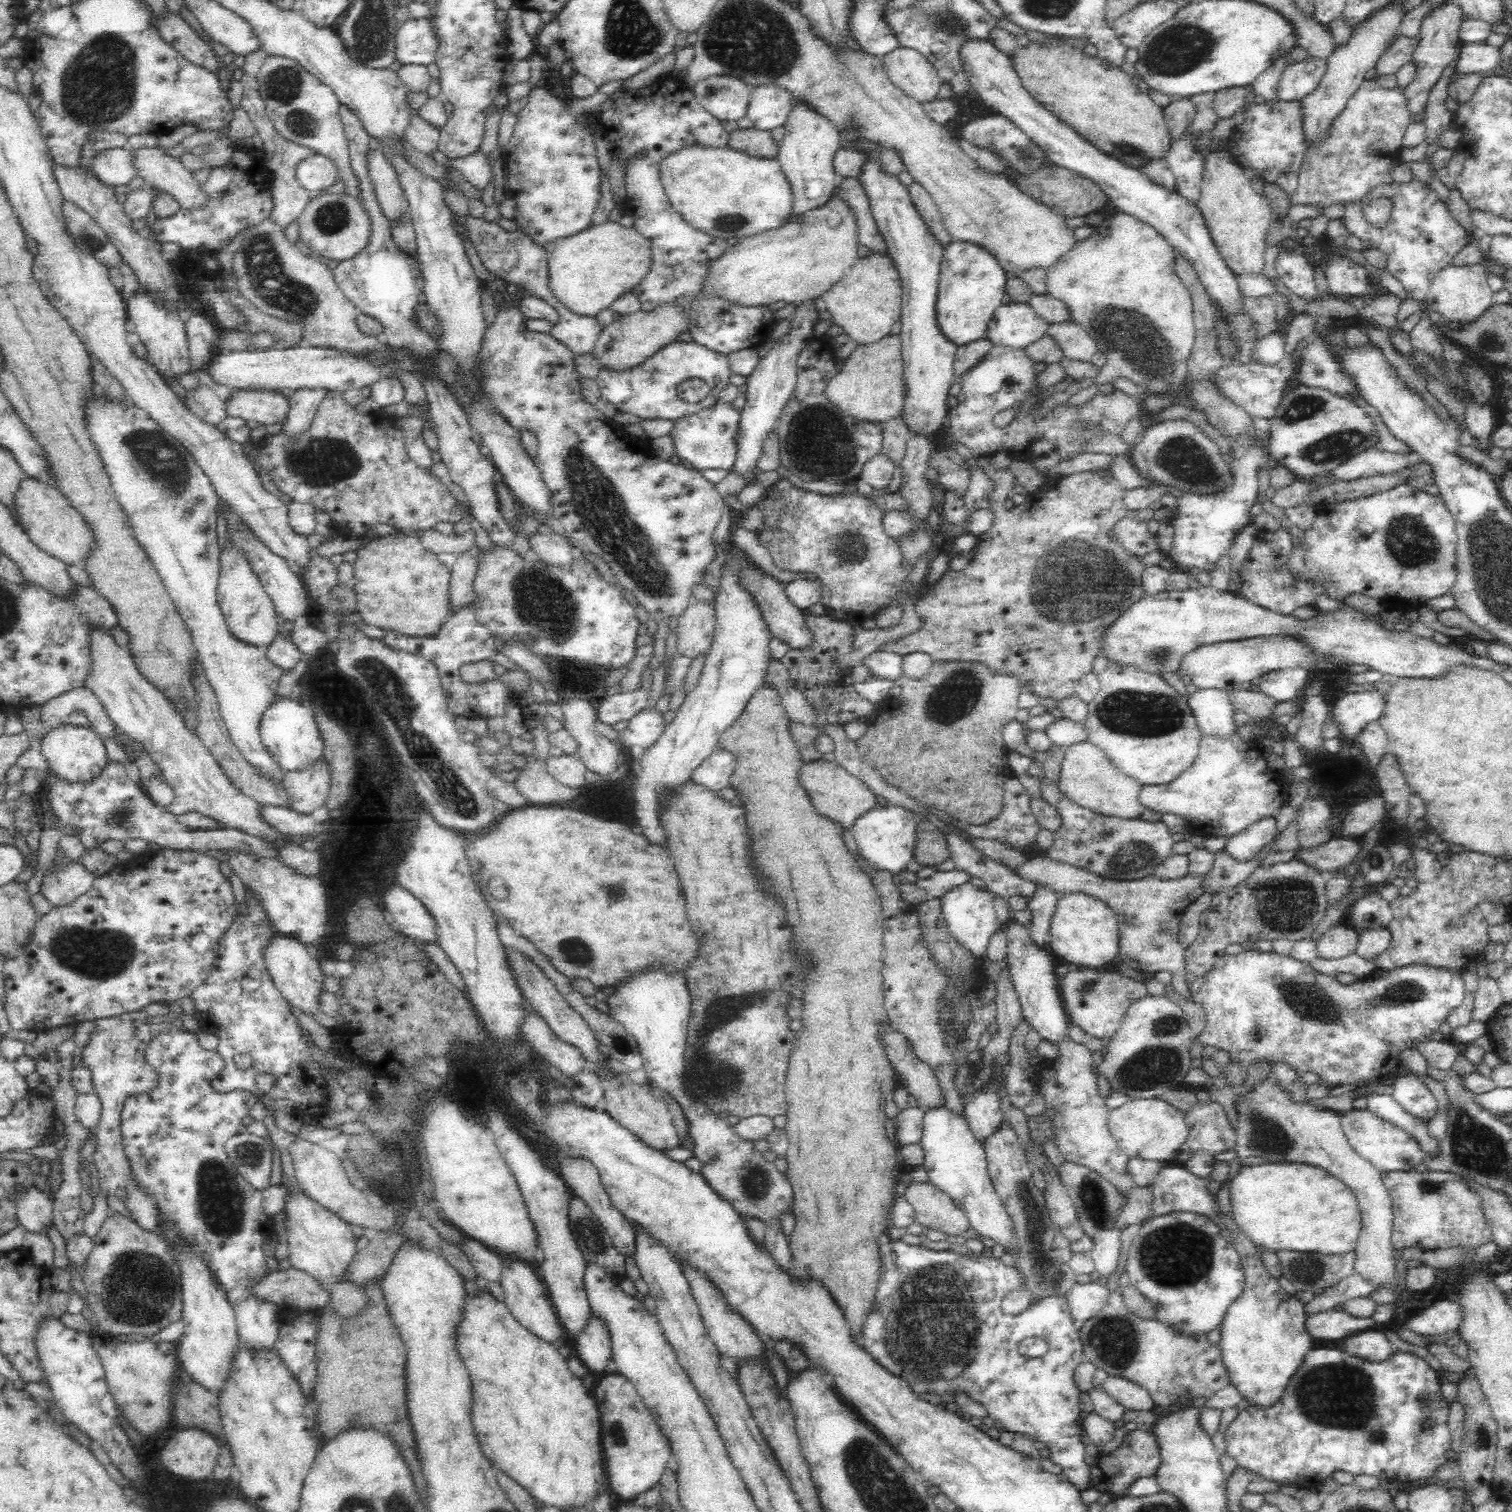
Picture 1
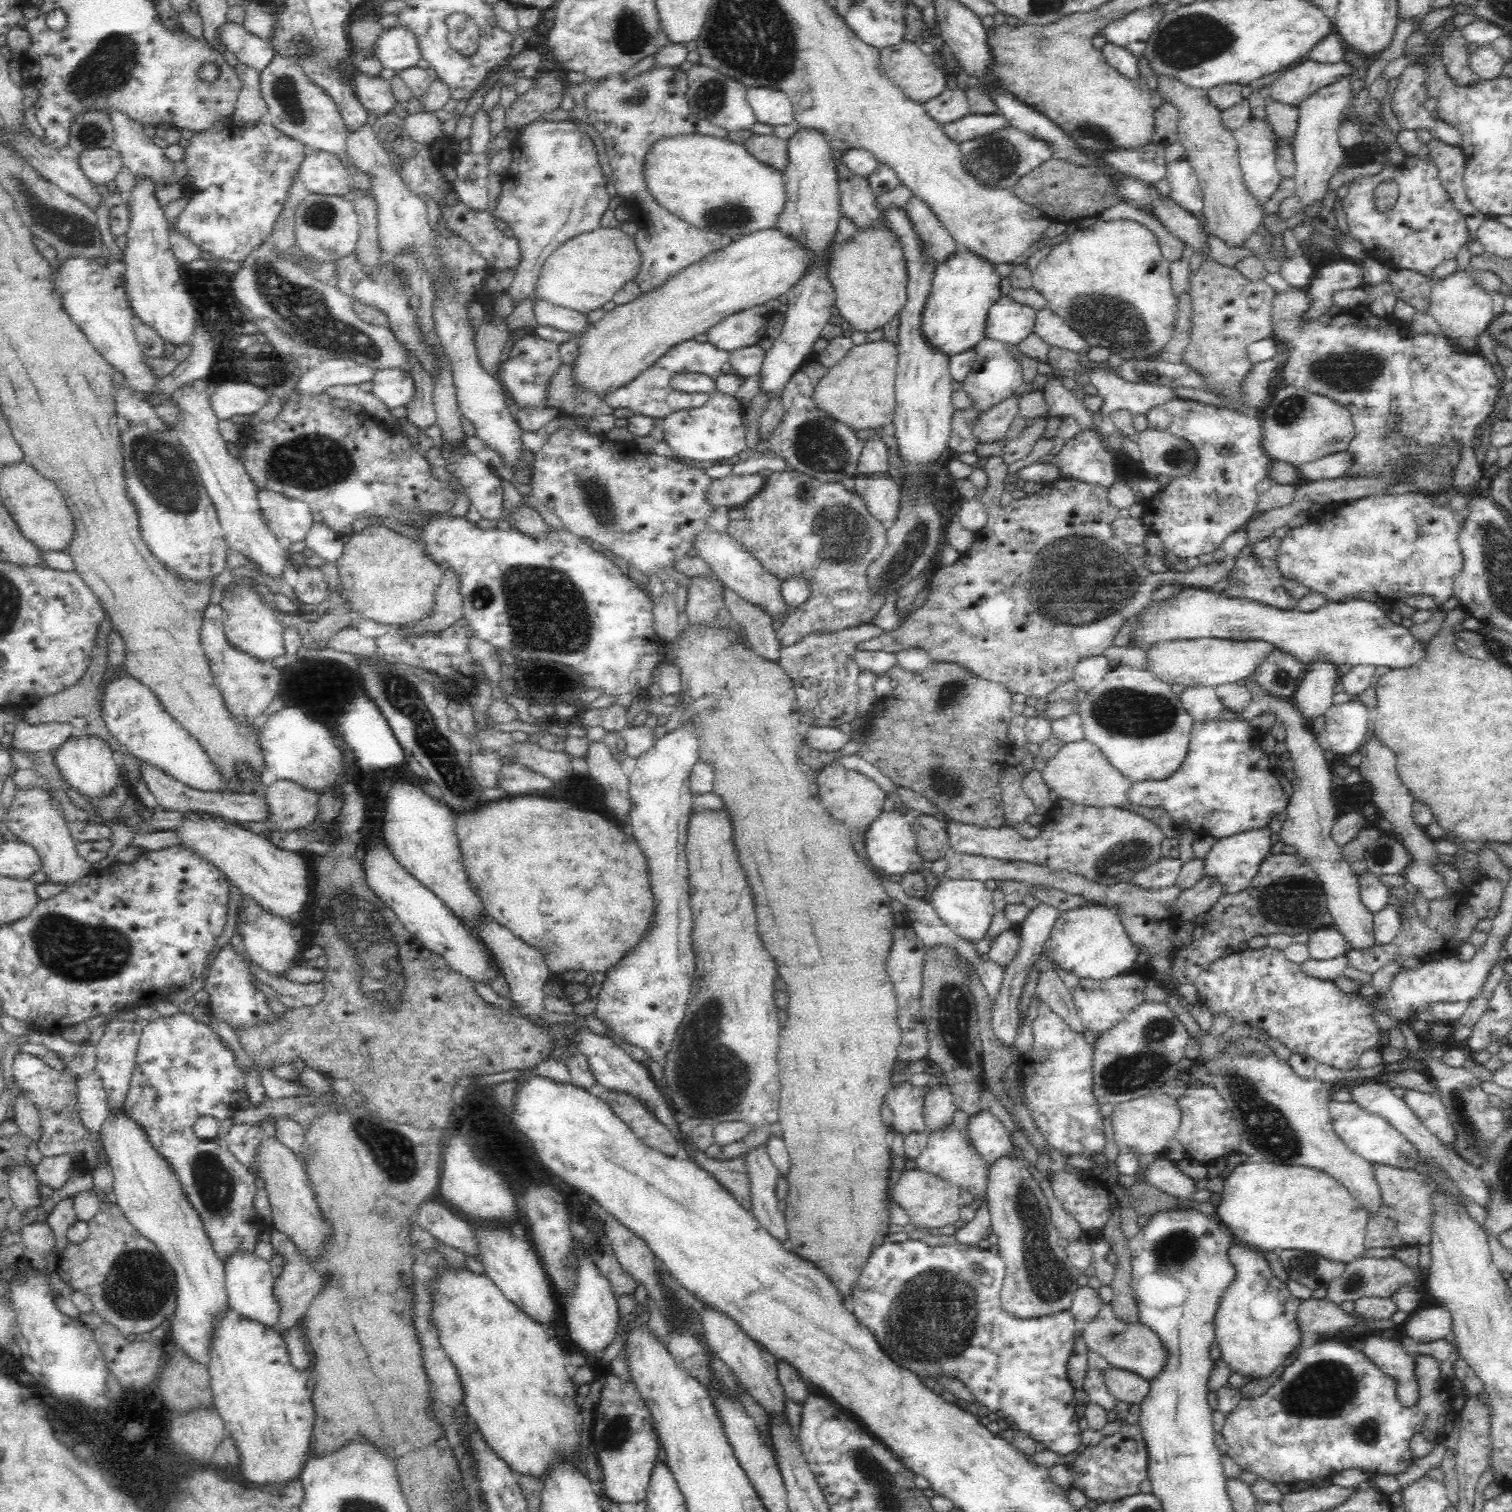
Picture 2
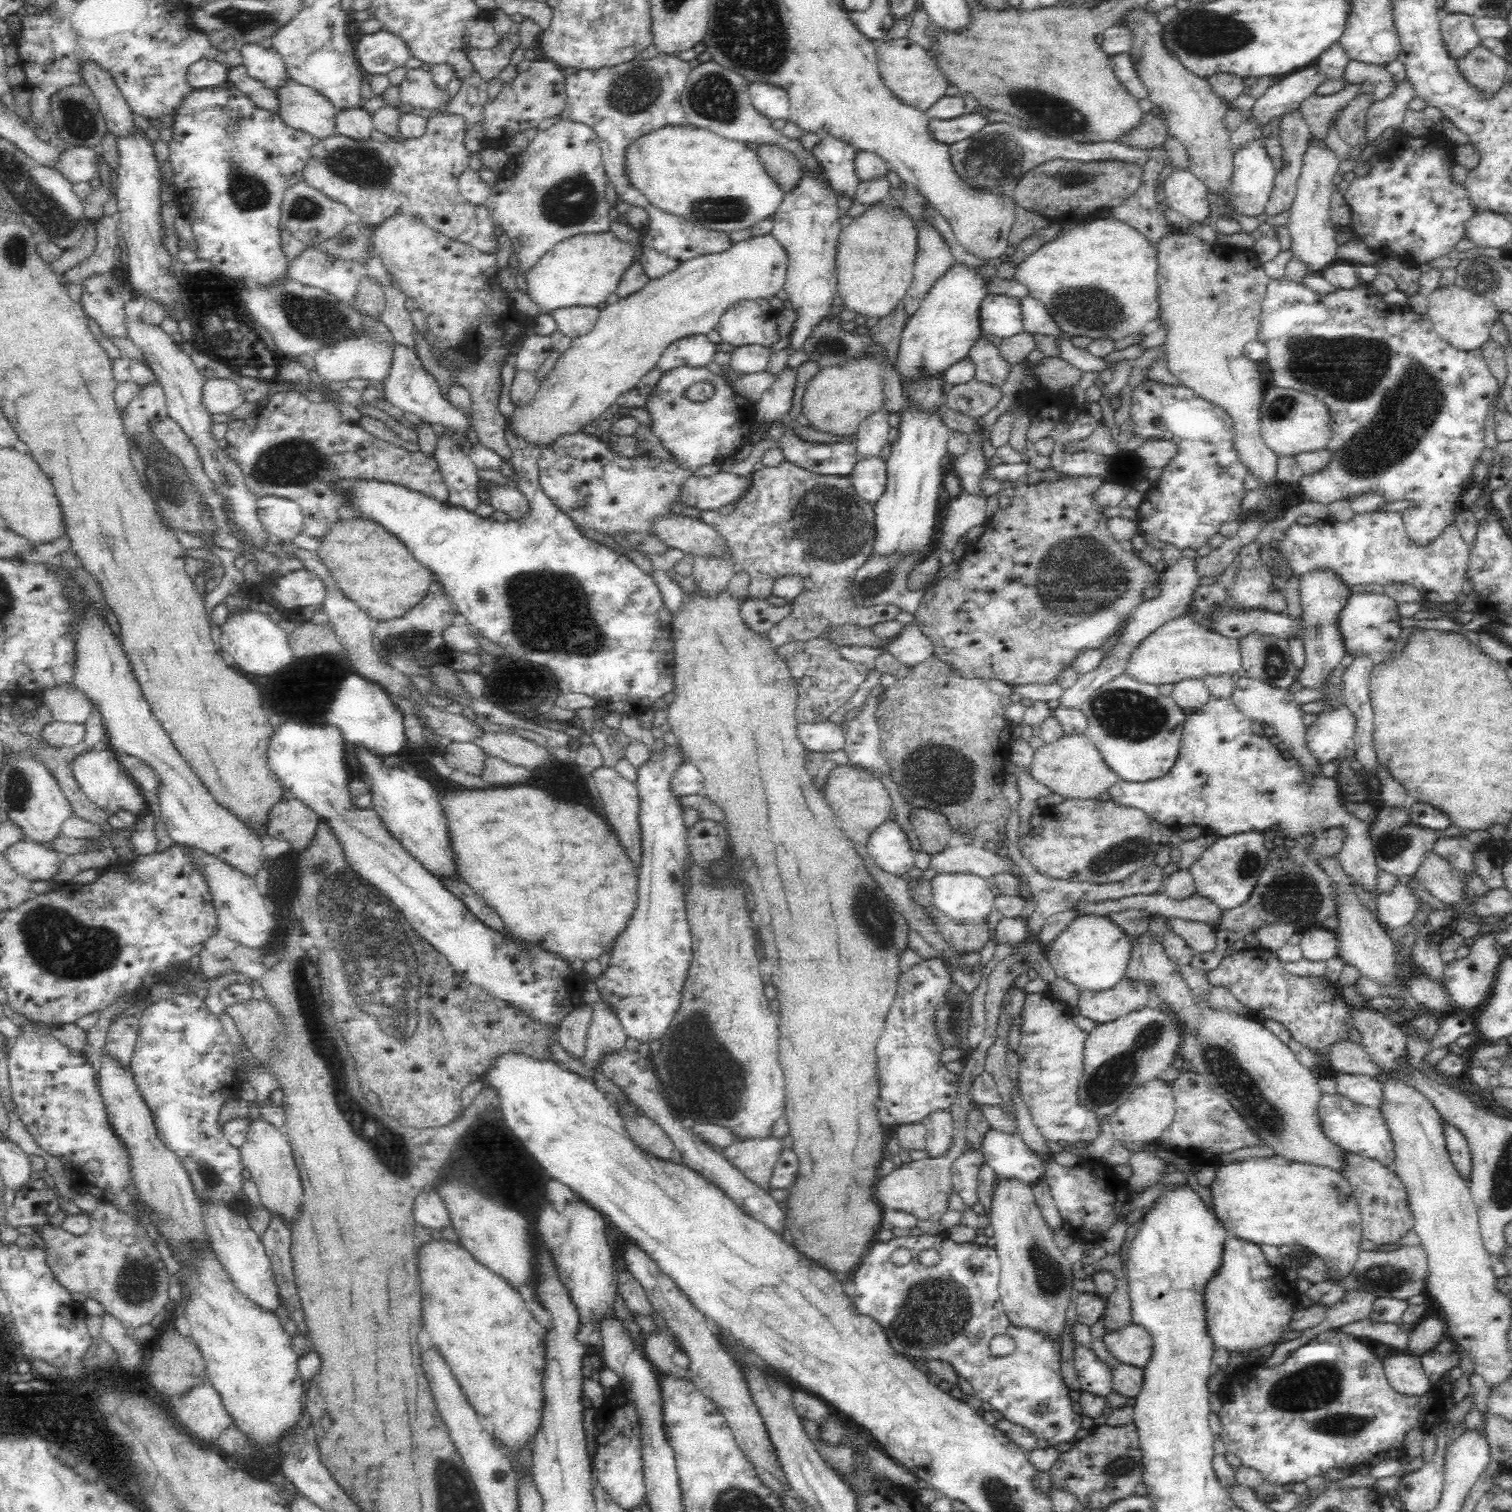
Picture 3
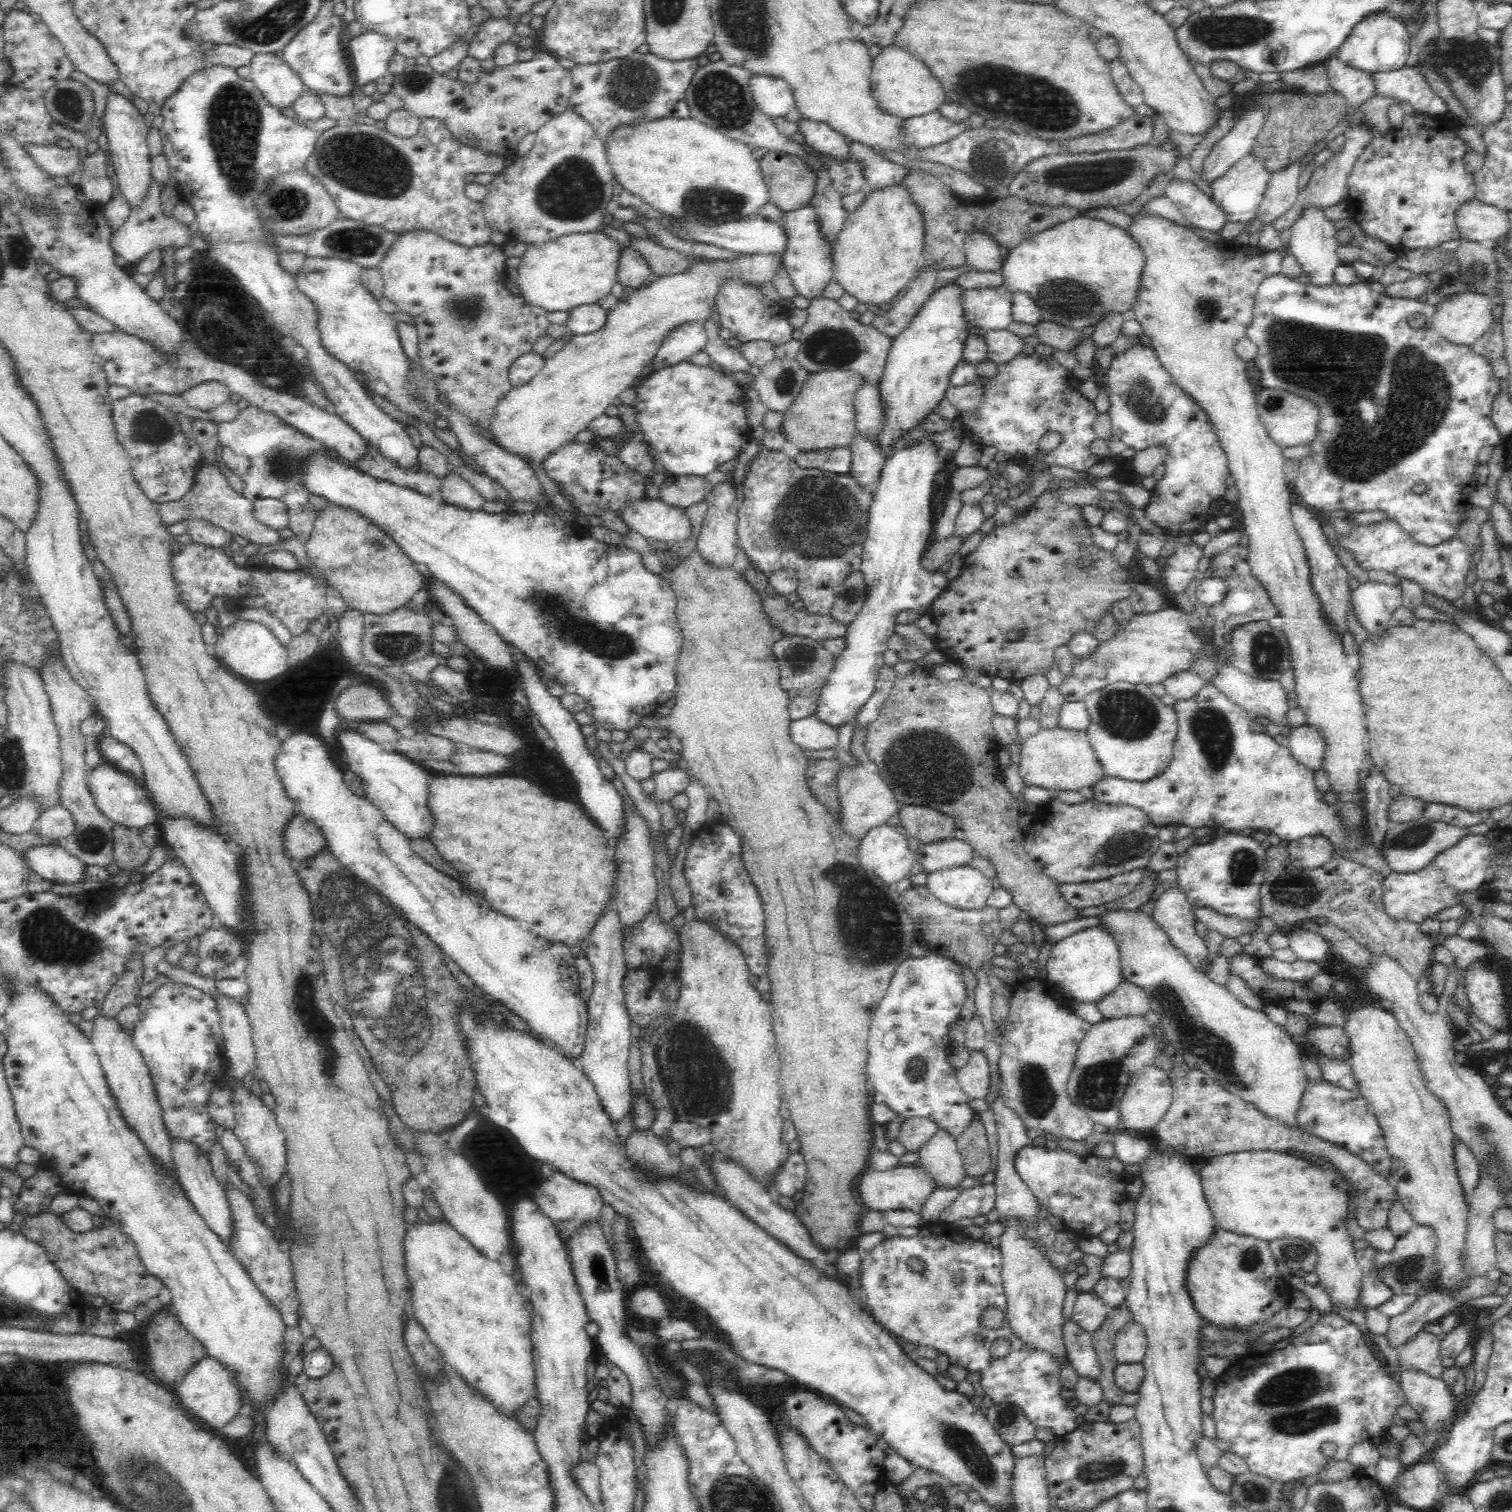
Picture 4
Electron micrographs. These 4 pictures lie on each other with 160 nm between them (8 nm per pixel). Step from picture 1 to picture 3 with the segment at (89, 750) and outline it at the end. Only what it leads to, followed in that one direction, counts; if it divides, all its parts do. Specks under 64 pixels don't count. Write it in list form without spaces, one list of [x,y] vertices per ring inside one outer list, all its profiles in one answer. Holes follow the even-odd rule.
[[[111,748],[102,750],[90,750],[90,752],[78,753],[78,758],[74,760],[72,773],[78,781],[82,792],[101,809],[109,814],[118,814],[120,810],[126,810],[138,818],[149,812],[149,806],[145,795],[141,792],[135,780],[120,766],[115,753]]]

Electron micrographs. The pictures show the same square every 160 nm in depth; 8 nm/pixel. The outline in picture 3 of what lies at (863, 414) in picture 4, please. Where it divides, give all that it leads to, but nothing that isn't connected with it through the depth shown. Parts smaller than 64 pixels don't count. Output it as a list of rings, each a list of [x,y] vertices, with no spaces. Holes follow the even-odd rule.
[[[886,409],[871,412],[862,419],[857,432],[857,455],[872,456],[879,455],[888,442],[888,414]]]

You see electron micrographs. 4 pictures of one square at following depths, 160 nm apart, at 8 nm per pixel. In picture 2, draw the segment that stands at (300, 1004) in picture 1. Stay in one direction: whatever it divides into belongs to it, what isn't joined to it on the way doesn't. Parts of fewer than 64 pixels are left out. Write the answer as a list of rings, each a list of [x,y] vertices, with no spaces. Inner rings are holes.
[[[241,893],[238,896],[236,906],[238,906],[235,916],[236,934],[240,934],[240,940],[249,959],[254,960],[263,970],[273,976],[280,976],[286,968],[300,964],[301,947],[298,940],[294,938],[292,923],[272,913],[252,897],[248,897],[248,893]]]

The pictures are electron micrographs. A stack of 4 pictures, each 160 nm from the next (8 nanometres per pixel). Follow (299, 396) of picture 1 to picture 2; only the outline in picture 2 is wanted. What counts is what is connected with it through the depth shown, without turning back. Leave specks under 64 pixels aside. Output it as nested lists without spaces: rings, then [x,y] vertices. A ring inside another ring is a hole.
[[[327,358],[308,372],[301,373],[295,388],[310,394],[322,393],[325,388],[336,385],[359,385],[372,381],[376,368],[353,358]]]

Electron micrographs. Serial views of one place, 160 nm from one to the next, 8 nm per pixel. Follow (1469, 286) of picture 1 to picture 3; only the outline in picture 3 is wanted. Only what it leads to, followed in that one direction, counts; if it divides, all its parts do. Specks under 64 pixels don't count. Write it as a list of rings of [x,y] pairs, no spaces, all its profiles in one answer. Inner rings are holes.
[[[1443,284],[1428,294],[1428,315],[1436,334],[1450,346],[1460,350],[1474,350],[1489,339],[1490,328],[1499,318],[1497,306],[1482,295],[1459,286]]]

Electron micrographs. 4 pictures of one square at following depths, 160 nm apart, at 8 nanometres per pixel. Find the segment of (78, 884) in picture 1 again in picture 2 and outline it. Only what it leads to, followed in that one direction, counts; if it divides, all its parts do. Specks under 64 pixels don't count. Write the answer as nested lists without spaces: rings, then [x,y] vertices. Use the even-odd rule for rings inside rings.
[[[16,785],[12,804],[8,806],[4,814],[6,828],[16,834],[20,840],[33,846],[40,859],[42,859],[42,871],[46,873],[48,882],[64,883],[72,885],[72,882],[80,877],[90,874],[93,870],[90,863],[84,860],[75,849],[75,840],[71,837],[66,816],[60,801],[52,796],[52,790],[44,785],[18,786]]]

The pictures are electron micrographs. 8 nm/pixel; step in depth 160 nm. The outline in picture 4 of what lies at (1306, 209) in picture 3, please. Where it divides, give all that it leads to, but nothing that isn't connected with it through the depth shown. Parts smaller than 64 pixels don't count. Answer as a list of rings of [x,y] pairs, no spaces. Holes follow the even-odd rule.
[[[1315,208],[1306,210],[1291,226],[1288,252],[1298,259],[1304,274],[1308,274],[1309,283],[1314,286],[1332,286],[1335,283],[1336,267],[1342,264],[1336,253],[1339,246],[1336,231],[1332,221],[1324,216],[1323,210]]]

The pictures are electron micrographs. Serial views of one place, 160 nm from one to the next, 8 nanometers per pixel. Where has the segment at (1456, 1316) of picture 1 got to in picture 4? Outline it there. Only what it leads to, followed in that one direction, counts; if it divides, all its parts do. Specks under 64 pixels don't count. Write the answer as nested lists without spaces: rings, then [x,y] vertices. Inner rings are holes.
[[[1420,1331],[1406,1344],[1397,1348],[1398,1364],[1401,1370],[1417,1370],[1432,1378],[1442,1376],[1441,1340],[1438,1336]]]

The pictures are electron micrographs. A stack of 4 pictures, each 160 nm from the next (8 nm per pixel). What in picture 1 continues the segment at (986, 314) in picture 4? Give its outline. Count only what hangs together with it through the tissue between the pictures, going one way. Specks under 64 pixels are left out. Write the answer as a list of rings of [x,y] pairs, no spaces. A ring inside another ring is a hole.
[[[1027,302],[1001,304],[993,312],[986,338],[993,345],[1023,349],[1046,335],[1049,322],[1040,318]]]

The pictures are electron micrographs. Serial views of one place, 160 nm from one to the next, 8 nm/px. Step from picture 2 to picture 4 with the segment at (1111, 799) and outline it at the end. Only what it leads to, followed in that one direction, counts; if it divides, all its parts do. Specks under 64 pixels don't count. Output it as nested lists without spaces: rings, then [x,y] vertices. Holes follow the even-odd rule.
[[[1041,727],[1036,734],[1020,739],[1018,743],[1018,774],[1024,783],[1050,791],[1077,791],[1081,786],[1091,787],[1104,776],[1086,731]]]

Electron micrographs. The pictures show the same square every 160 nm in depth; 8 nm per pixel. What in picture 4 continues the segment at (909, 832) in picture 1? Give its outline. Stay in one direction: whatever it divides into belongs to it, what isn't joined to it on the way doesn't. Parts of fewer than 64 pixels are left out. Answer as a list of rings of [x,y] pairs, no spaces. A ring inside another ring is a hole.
[[[888,824],[870,829],[857,846],[859,865],[890,886],[900,882],[915,864],[908,838],[900,828]]]

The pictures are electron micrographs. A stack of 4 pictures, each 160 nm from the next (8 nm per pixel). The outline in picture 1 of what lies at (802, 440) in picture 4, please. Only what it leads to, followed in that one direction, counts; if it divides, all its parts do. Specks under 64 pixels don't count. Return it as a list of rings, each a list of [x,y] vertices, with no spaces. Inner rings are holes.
[[[886,335],[876,342],[858,344],[844,366],[825,384],[826,400],[836,409],[861,421],[883,423],[901,416],[904,400],[900,337]]]

